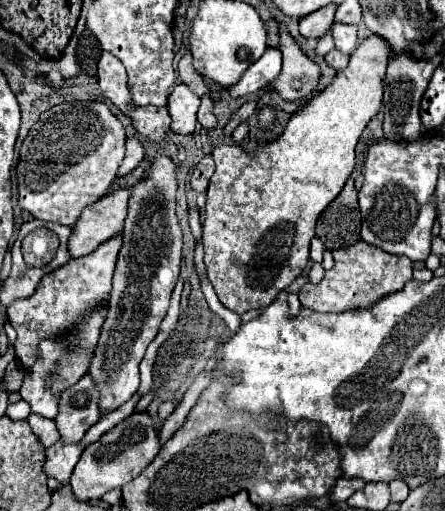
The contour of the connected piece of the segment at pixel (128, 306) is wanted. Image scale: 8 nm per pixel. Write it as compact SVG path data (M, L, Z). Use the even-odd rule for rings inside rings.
M157 156L149 176L131 190L133 198L125 218L123 246L113 274L109 308L89 366L89 374L99 390L101 418L129 402L137 392L139 362L159 332L179 278L183 235L175 216L175 190L175 164L167 156Z

